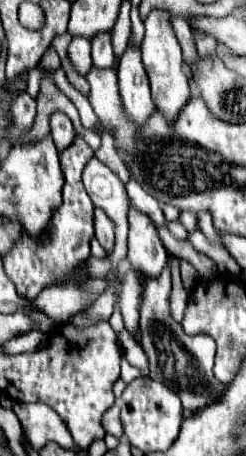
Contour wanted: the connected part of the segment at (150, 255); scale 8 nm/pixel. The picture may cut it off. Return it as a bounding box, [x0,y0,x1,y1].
[129,208,167,276]

